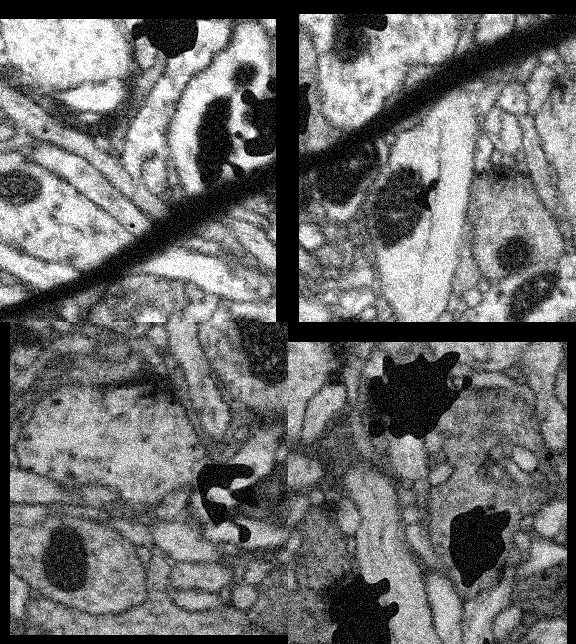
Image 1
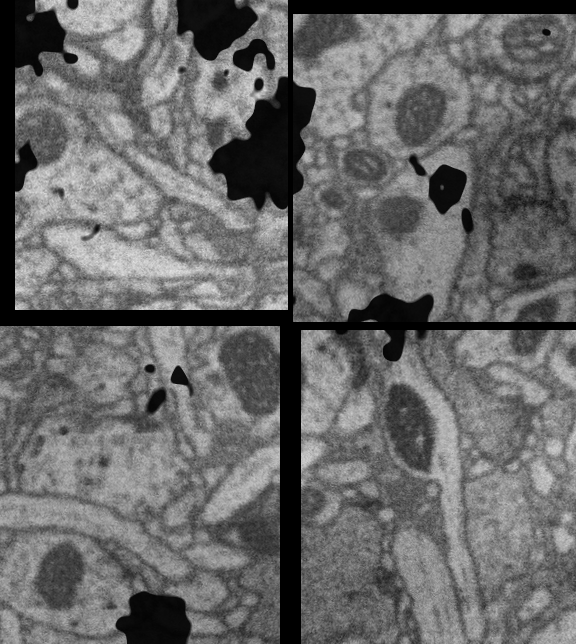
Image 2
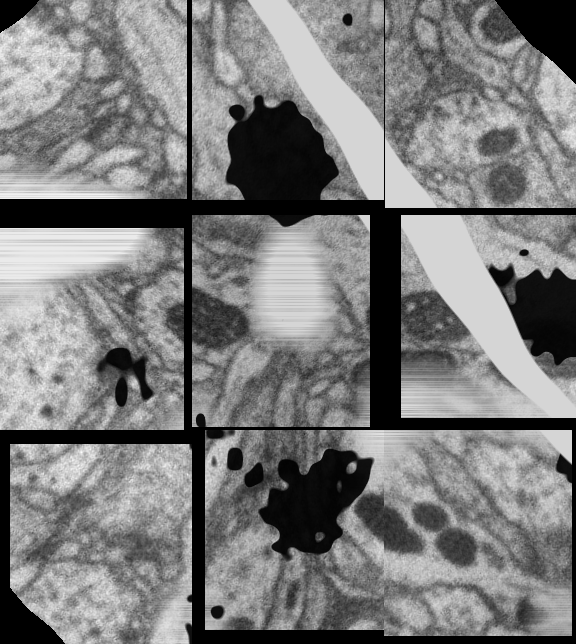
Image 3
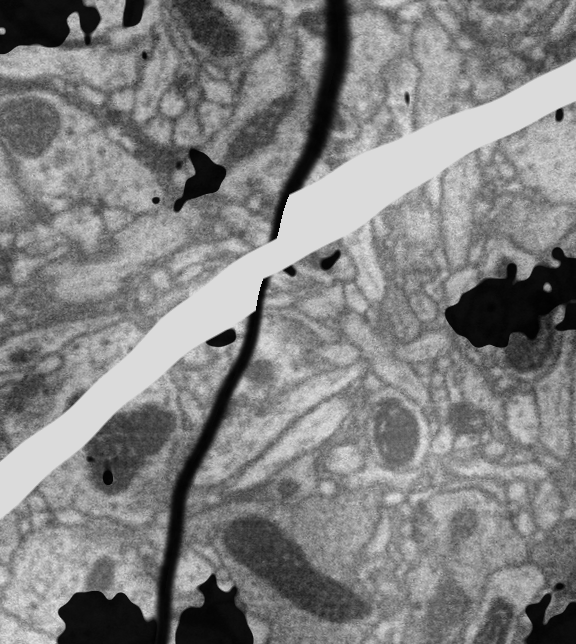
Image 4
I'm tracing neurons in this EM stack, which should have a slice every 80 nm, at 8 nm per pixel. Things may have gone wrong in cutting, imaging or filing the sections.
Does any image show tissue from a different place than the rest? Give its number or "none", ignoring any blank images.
none

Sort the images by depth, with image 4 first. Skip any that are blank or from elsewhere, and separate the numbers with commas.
4, 2, 1, 3

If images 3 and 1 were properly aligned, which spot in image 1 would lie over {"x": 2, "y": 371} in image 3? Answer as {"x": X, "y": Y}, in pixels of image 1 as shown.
{"x": 97, "y": 465}

